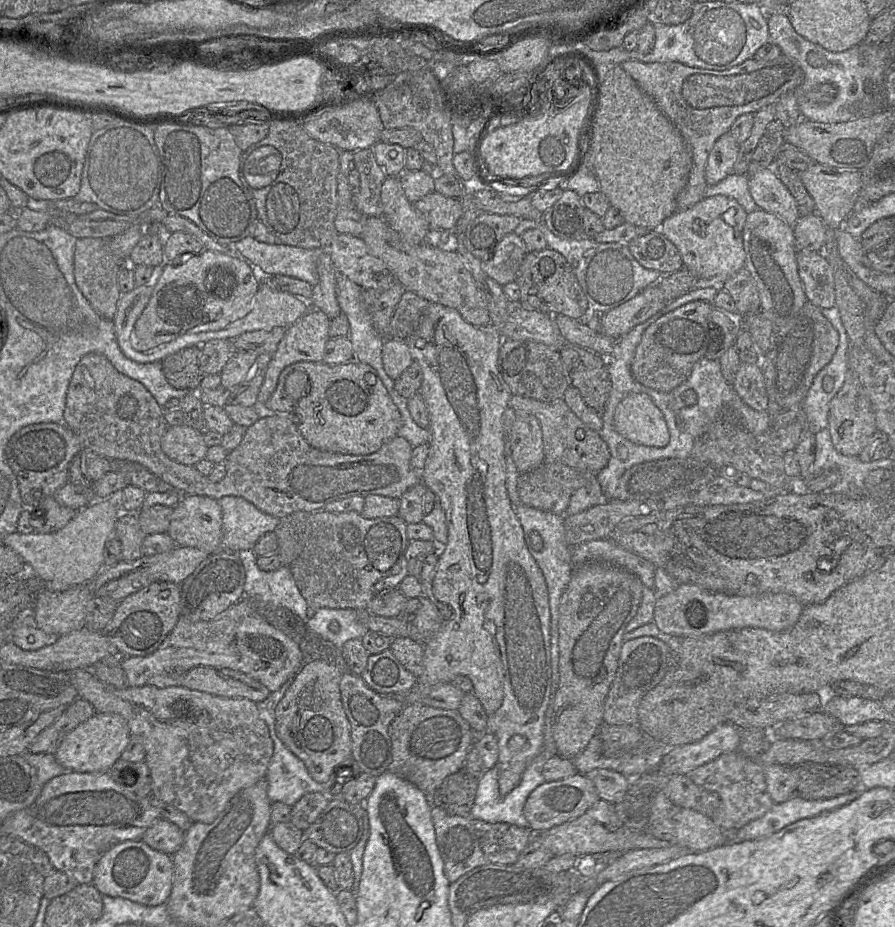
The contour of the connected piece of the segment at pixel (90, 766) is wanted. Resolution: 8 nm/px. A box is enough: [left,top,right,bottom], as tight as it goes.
[54,713,130,772]

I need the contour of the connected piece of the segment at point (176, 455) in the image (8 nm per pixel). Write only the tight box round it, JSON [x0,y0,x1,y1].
[161,423,208,465]

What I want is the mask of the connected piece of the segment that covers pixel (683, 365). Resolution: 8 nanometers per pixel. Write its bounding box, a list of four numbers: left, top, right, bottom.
[631,301,711,392]

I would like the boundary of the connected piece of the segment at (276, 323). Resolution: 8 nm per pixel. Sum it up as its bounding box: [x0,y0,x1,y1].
[174,281,310,346]

